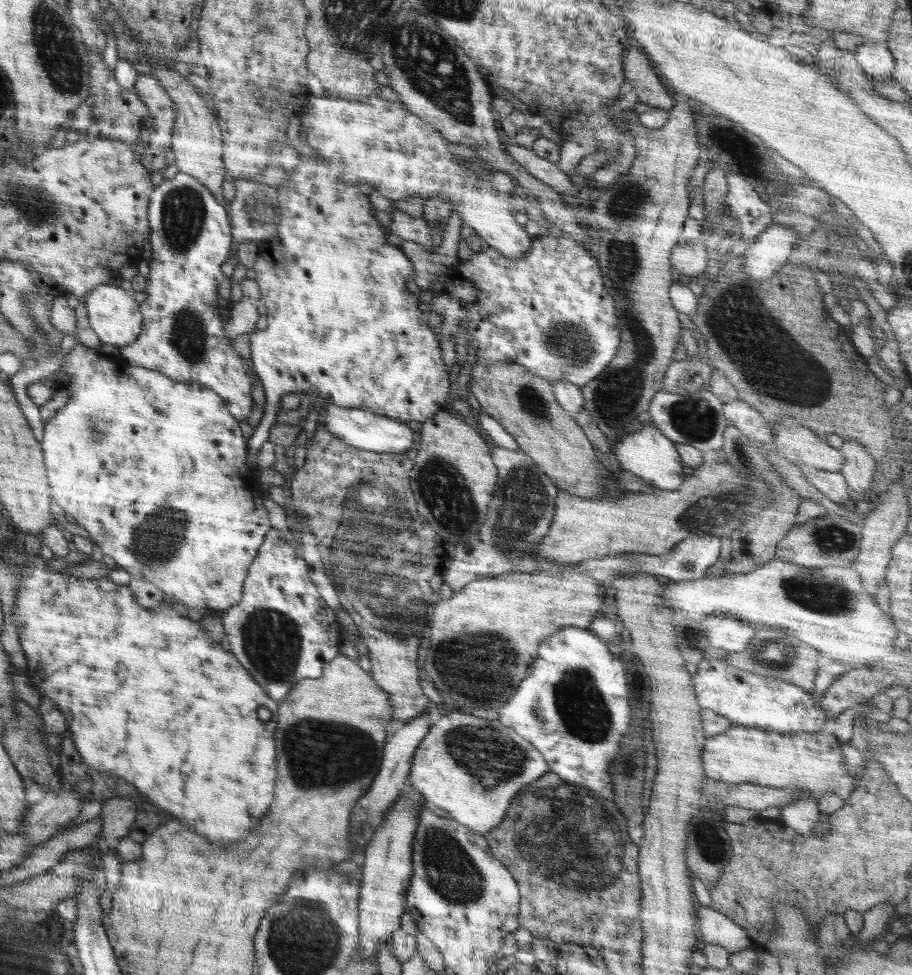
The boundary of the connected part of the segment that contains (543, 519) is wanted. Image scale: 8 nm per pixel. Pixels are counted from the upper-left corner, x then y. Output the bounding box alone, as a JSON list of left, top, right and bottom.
[443,446,564,592]

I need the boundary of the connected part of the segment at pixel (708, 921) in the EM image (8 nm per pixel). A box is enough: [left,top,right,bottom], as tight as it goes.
[696,905,756,953]

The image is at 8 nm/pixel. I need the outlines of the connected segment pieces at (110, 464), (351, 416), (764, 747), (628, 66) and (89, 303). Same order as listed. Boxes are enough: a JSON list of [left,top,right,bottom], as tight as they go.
[[41,344,272,617],[319,404,420,453],[702,726,855,800],[624,46,673,109],[82,284,143,347]]

